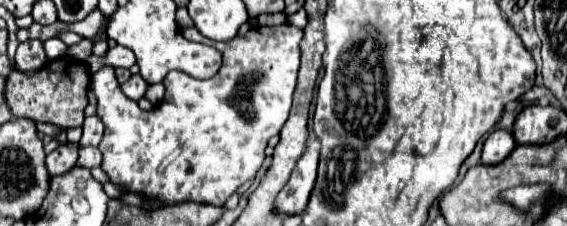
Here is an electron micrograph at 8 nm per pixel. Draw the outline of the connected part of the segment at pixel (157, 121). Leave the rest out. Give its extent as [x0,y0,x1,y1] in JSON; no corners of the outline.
[91,24,303,206]

